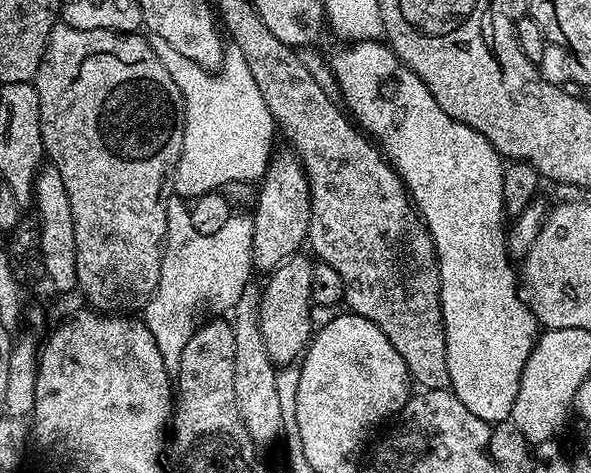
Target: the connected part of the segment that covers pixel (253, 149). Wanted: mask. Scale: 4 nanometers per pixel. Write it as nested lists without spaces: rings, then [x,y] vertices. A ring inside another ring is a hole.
[[[152,37],[150,44],[158,59],[162,59],[162,67],[170,71],[170,79],[178,83],[184,100],[182,151],[171,182],[174,193],[185,199],[195,199],[231,182],[259,182],[274,156],[274,122],[264,107],[258,83],[254,83],[250,75],[250,67],[246,67],[246,59],[242,59],[235,47],[228,47],[218,71],[209,71],[174,51],[166,39]]]

